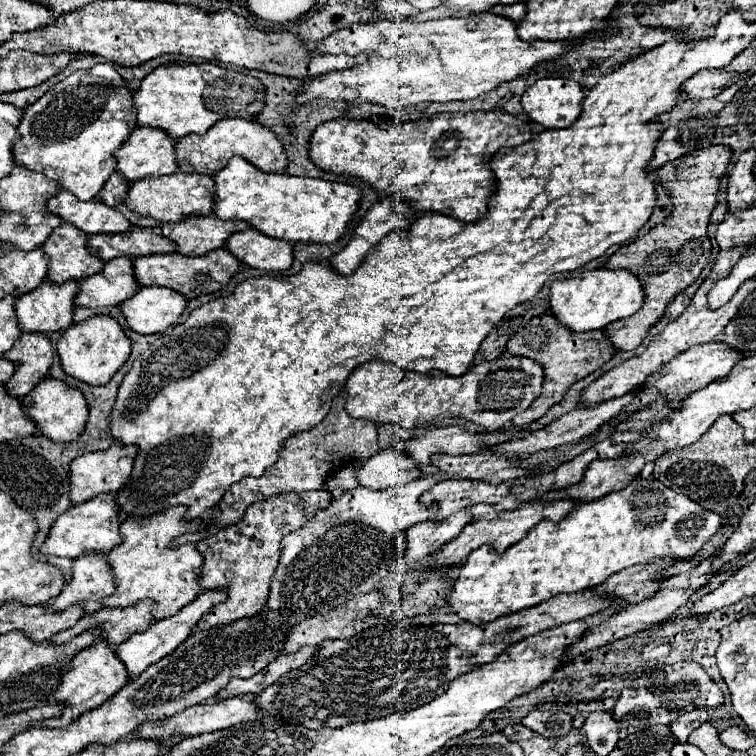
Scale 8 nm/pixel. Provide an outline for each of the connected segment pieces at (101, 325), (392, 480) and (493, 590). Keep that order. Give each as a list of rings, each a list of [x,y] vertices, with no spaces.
[[[91,316],[85,322],[73,324],[65,330],[61,340],[57,342],[57,352],[61,358],[63,370],[87,384],[107,384],[111,376],[129,360],[131,340],[121,328],[121,324],[111,316]]]
[[[393,446],[377,452],[357,470],[361,486],[369,490],[401,486],[411,480],[417,480],[419,476],[421,470],[417,468],[417,460]]]
[[[637,478],[623,490],[611,492],[599,500],[585,502],[581,508],[575,508],[565,520],[553,522],[543,518],[535,524],[529,534],[517,544],[509,546],[499,554],[493,546],[483,544],[473,550],[463,566],[459,568],[453,588],[449,592],[449,604],[455,614],[471,624],[487,624],[499,616],[519,612],[523,608],[541,604],[549,598],[561,594],[577,594],[591,586],[605,582],[611,574],[621,572],[635,564],[647,564],[655,558],[691,558],[701,546],[723,526],[719,514],[701,508],[697,502],[689,500],[685,494],[677,494],[671,488],[663,486],[655,478]]]

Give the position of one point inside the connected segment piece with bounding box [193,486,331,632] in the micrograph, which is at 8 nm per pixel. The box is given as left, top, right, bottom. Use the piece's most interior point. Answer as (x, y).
(242, 558)

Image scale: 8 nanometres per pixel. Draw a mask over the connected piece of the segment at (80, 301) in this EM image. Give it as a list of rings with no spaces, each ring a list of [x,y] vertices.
[[[119,256],[109,260],[103,272],[79,280],[79,296],[75,296],[75,304],[85,308],[115,306],[137,294],[139,288],[133,272],[133,258]]]

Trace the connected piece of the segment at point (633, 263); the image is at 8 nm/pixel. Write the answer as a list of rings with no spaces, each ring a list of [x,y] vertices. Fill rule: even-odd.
[[[713,144],[703,150],[685,154],[657,170],[659,180],[669,190],[673,200],[673,214],[663,222],[651,228],[643,238],[637,238],[631,244],[621,246],[605,264],[605,268],[625,268],[641,280],[645,288],[645,304],[639,312],[629,318],[621,318],[609,328],[605,328],[609,340],[619,350],[635,350],[645,340],[647,332],[661,320],[665,308],[671,300],[691,286],[711,256],[711,242],[707,236],[707,224],[713,208],[717,206],[719,182],[727,172],[727,164],[733,158],[733,150],[723,144]]]

